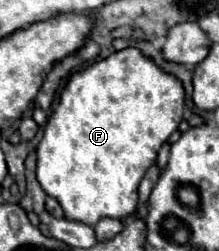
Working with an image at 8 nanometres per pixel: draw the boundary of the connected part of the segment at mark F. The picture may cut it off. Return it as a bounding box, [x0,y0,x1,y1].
[36,48,184,226]

